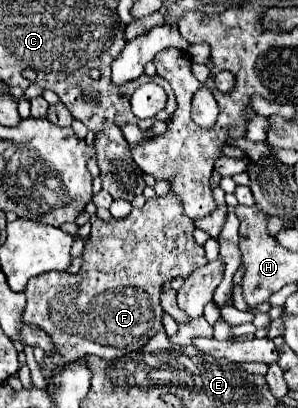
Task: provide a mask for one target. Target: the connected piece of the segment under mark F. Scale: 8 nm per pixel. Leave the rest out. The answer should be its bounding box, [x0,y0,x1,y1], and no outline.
[22,193,206,369]

